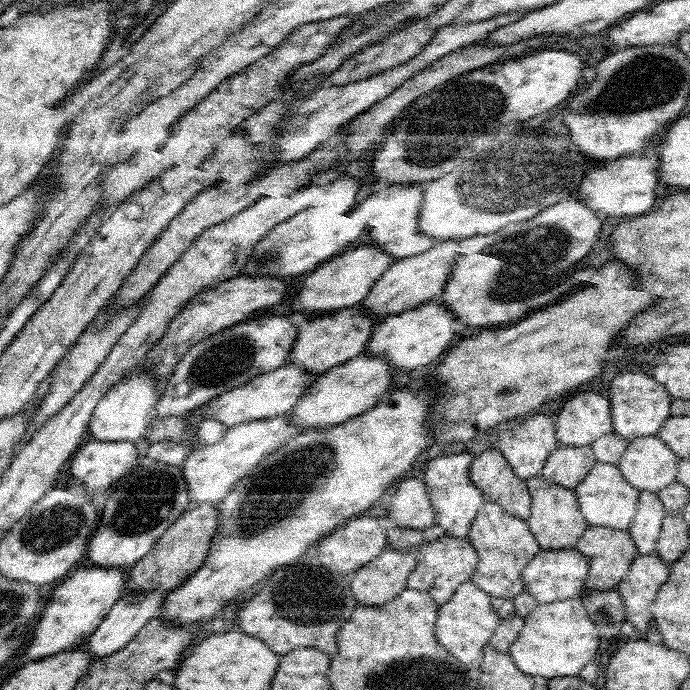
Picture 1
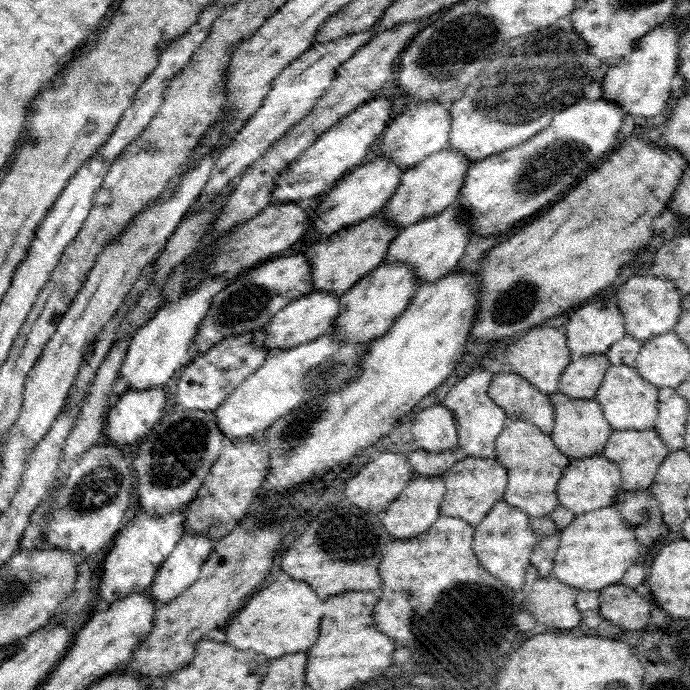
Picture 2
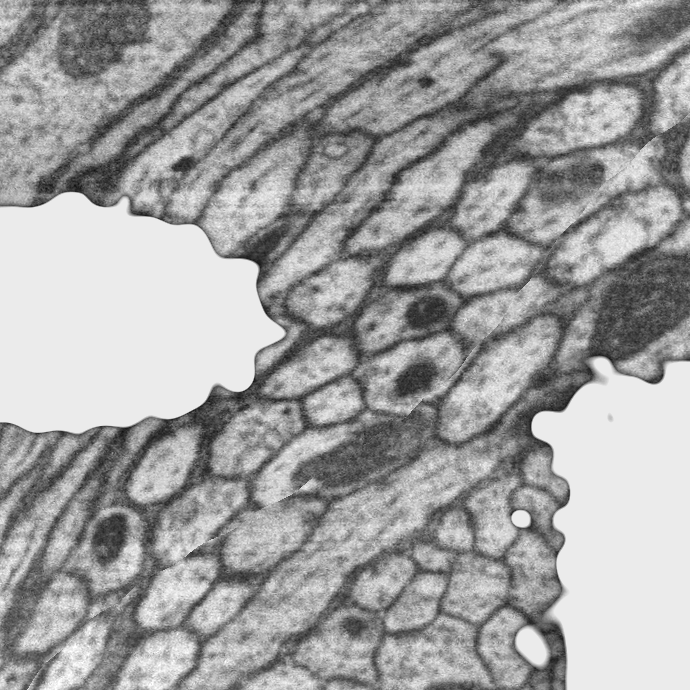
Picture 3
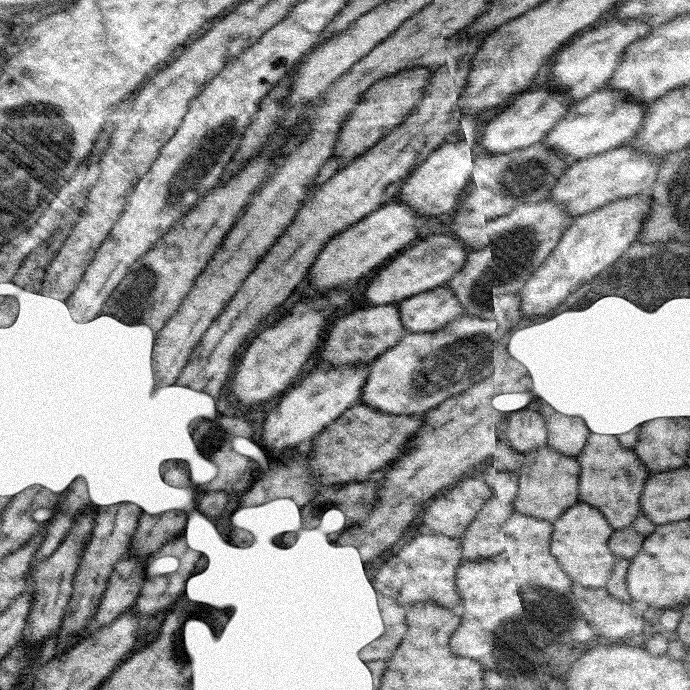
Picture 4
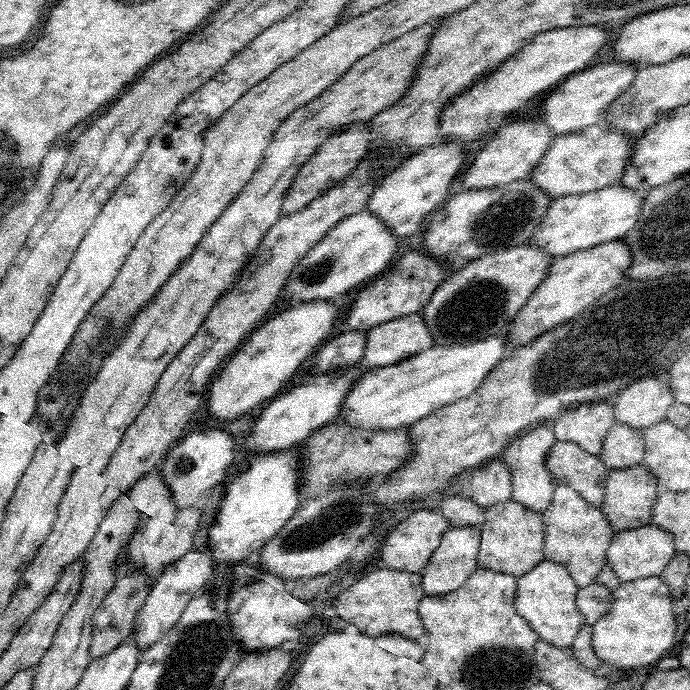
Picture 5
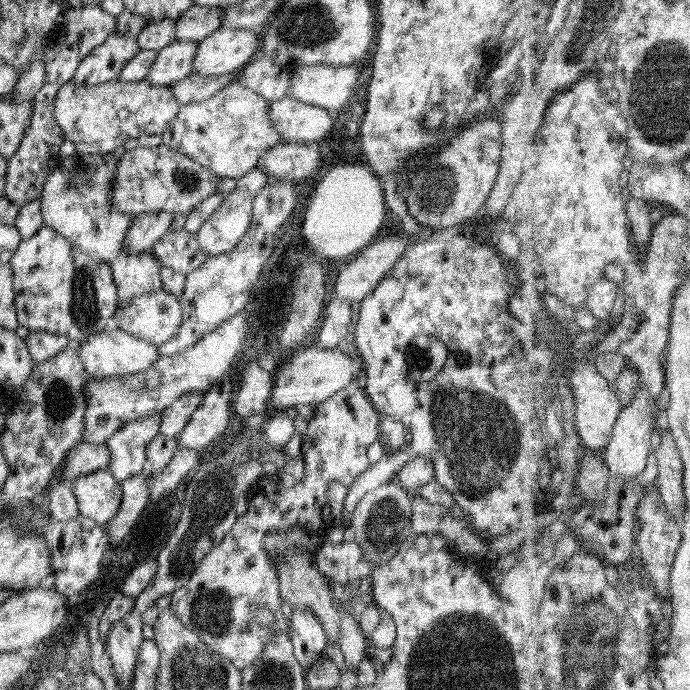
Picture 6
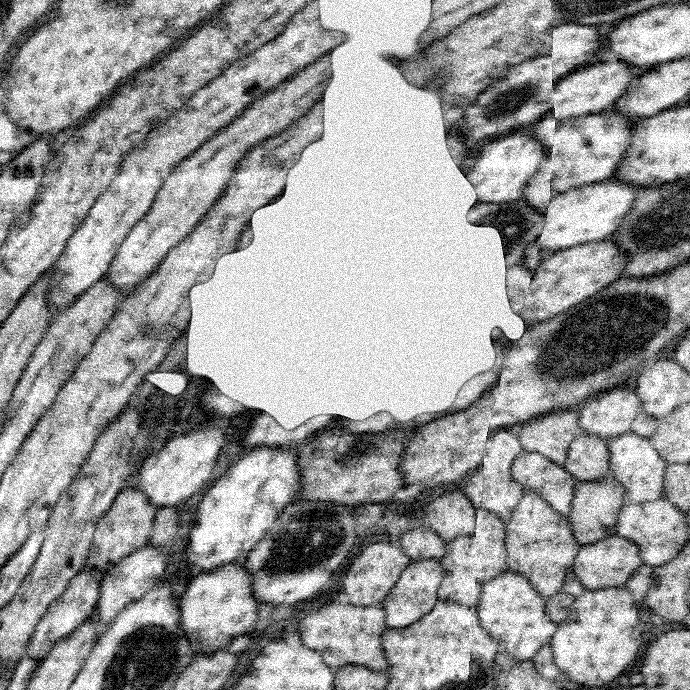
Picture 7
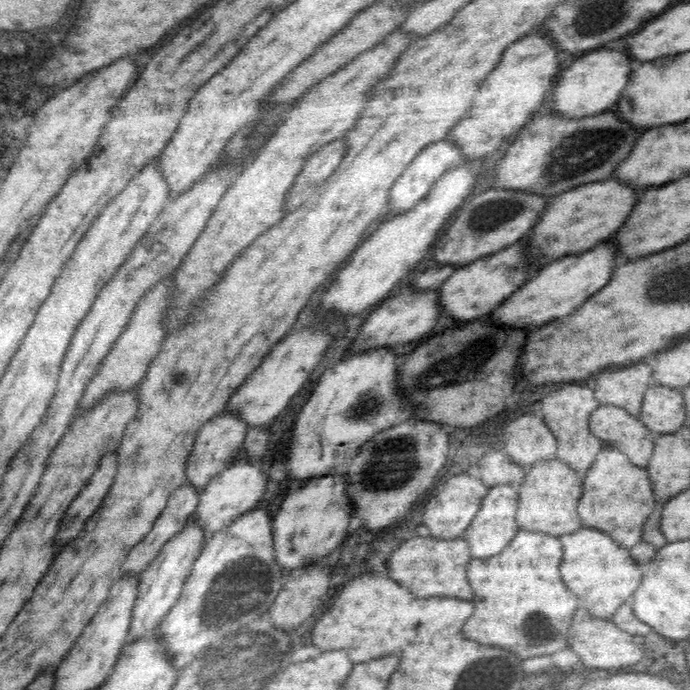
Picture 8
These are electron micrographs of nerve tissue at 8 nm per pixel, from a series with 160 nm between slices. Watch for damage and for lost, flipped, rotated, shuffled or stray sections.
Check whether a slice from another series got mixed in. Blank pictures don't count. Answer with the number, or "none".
6

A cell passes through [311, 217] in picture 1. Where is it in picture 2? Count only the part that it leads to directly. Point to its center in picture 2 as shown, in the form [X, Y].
[331, 159]

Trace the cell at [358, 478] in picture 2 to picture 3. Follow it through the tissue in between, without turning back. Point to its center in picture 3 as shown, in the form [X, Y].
[377, 587]

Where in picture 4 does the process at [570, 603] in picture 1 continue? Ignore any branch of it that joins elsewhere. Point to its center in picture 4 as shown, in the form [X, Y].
[670, 570]

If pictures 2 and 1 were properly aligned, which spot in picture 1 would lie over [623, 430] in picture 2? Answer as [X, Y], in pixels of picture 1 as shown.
[605, 528]

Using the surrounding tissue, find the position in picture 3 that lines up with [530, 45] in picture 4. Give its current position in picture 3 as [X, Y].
[462, 162]

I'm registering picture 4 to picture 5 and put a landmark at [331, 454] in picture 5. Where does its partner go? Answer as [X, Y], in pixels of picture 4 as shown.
[377, 420]

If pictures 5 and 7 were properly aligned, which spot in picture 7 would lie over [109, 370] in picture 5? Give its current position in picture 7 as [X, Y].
[70, 395]

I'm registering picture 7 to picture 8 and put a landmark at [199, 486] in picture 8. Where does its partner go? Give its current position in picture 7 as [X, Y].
[124, 549]

